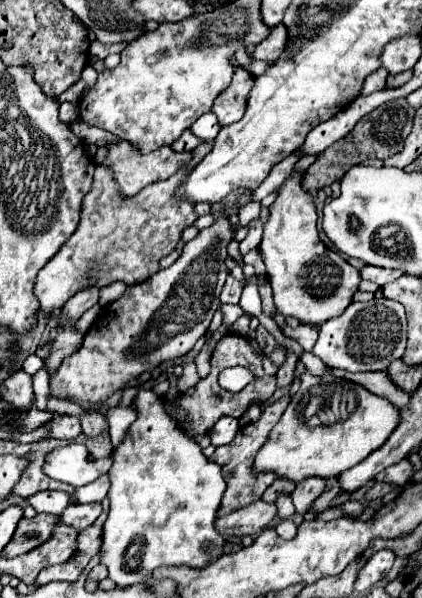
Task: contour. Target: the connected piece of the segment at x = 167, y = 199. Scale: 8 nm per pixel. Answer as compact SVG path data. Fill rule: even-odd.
M202 142L192 150L192 160L174 176L147 186L134 197L120 196L110 170L106 170L106 166L96 166L92 188L82 200L78 230L38 272L34 294L40 302L40 310L48 314L52 306L64 304L84 288L104 288L114 282L134 286L156 274L160 258L168 256L180 242L182 232L198 220L194 202L178 198L176 190L178 182L182 186L194 166L198 166L210 150L212 142Z

